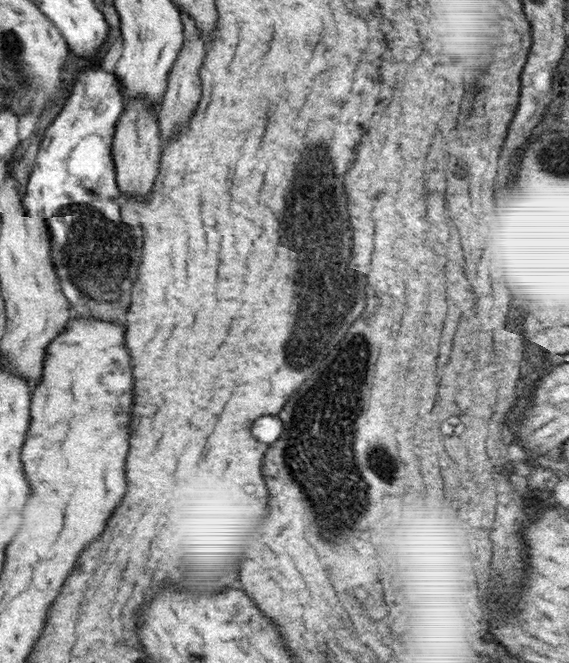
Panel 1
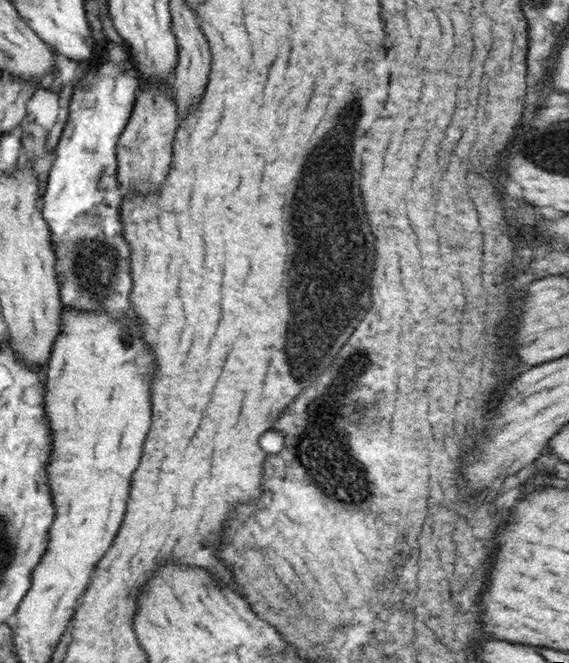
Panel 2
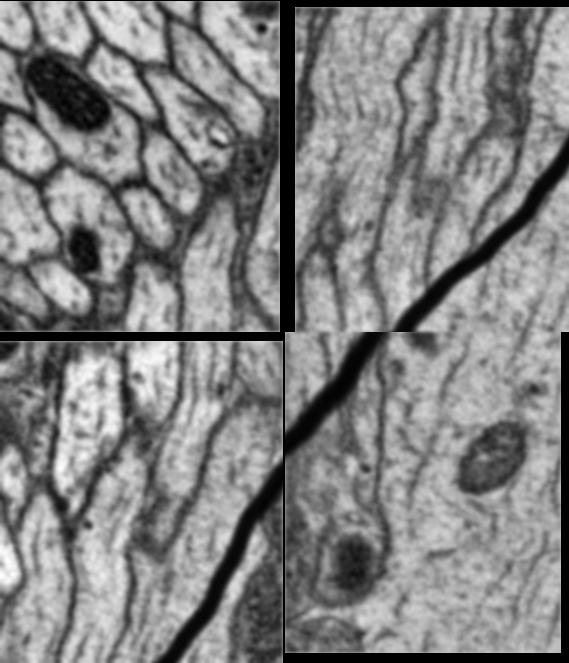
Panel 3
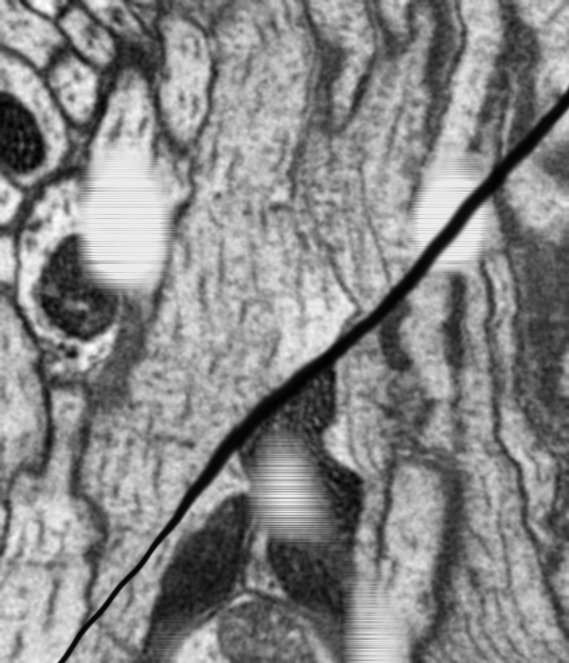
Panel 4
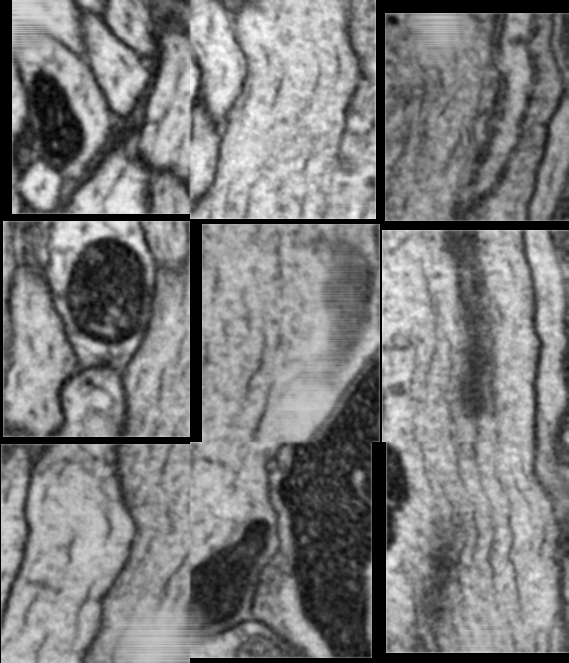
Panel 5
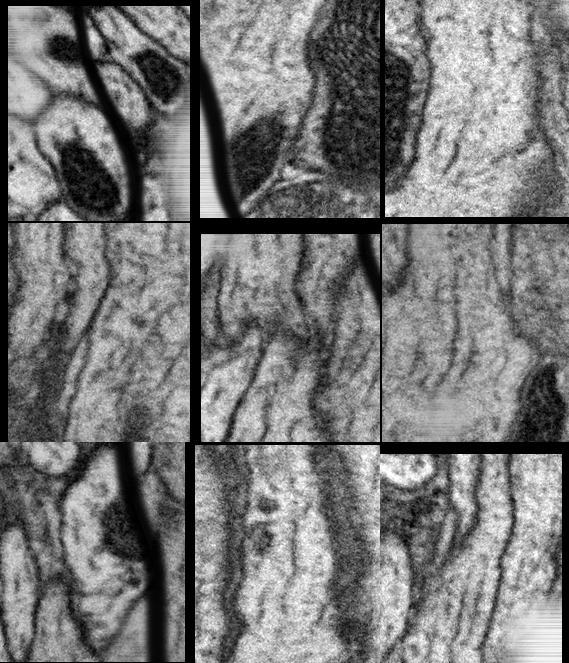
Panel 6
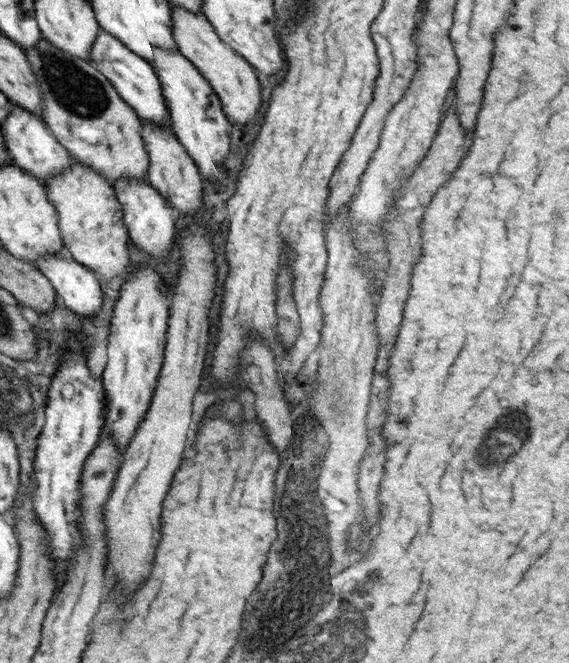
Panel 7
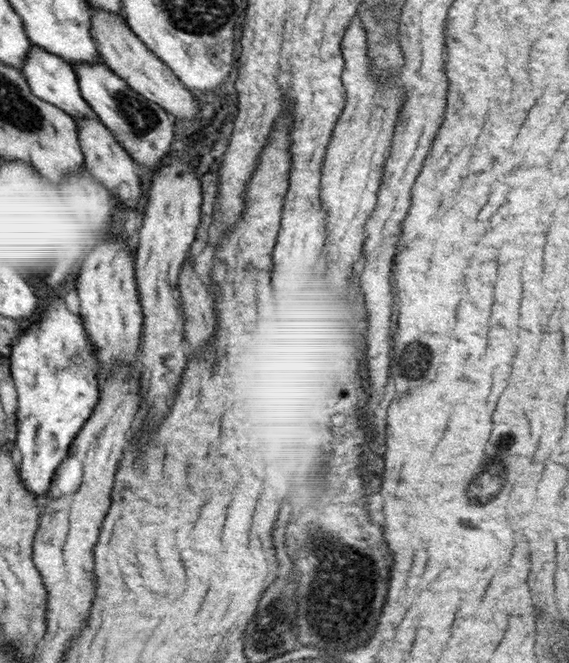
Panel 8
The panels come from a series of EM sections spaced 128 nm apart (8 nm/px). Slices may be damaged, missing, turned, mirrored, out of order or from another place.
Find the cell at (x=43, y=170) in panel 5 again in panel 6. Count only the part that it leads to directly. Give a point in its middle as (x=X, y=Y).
(x=47, y=447)

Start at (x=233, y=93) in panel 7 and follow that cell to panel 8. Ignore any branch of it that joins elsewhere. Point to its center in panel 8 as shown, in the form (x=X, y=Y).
(x=142, y=71)

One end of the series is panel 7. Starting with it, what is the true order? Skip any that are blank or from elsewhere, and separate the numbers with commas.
7, 3, 8, 6, 4, 5, 1, 2

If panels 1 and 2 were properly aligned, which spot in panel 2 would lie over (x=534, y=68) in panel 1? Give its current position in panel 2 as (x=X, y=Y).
(x=539, y=65)

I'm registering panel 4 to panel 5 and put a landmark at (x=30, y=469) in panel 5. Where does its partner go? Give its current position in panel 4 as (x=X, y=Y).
(x=9, y=456)

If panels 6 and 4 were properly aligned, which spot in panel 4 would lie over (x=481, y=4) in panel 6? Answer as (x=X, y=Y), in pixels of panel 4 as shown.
(x=433, y=416)

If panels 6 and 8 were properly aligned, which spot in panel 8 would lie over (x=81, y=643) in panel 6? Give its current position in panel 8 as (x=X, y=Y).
(x=32, y=474)

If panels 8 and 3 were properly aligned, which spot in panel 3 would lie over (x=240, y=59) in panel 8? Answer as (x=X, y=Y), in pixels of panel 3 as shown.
(x=313, y=58)

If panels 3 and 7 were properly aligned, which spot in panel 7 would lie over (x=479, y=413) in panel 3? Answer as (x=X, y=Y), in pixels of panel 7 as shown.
(x=490, y=399)

